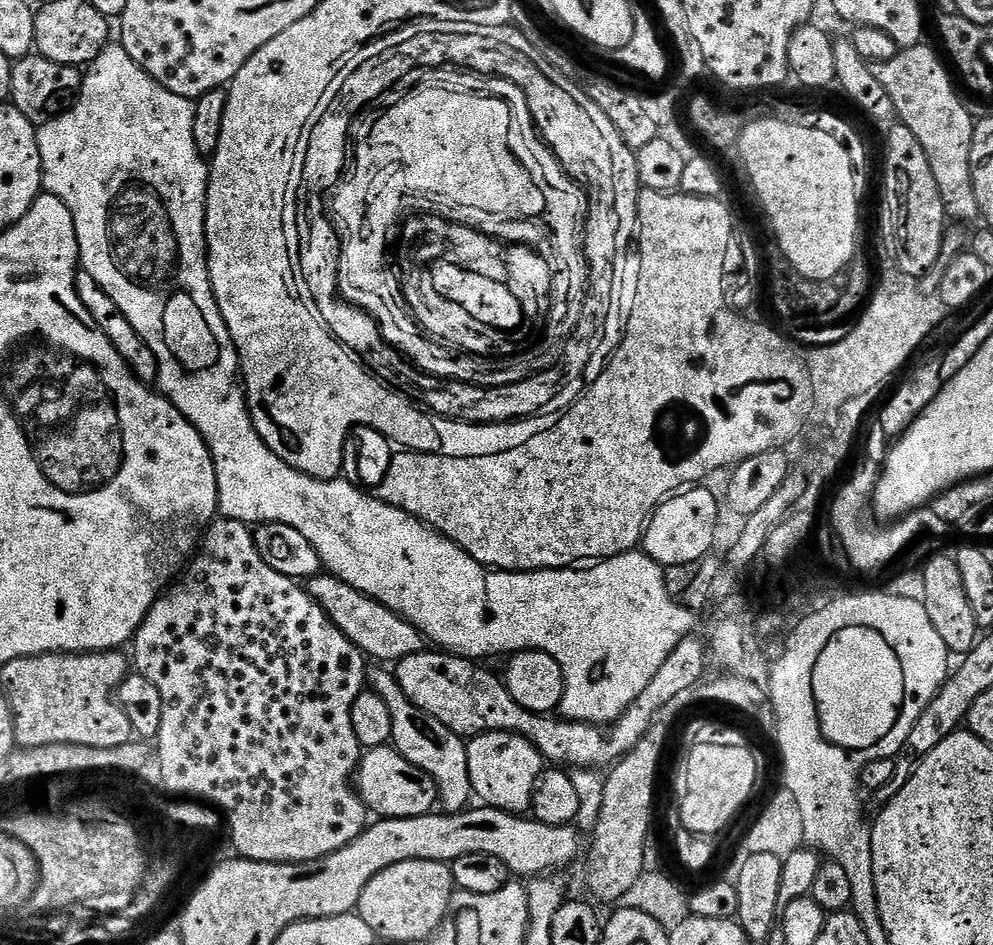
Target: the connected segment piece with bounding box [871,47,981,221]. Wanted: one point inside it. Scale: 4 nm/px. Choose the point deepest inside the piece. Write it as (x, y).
(922, 102)

